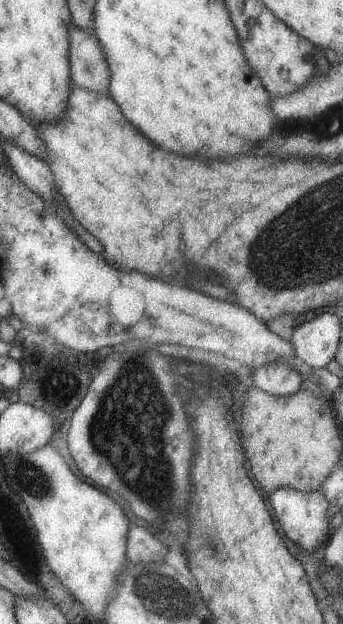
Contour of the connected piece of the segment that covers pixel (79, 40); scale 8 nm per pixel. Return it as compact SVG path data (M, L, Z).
M68 26L68 64L74 86L108 95L108 69L91 29Z

